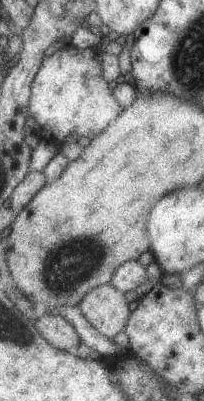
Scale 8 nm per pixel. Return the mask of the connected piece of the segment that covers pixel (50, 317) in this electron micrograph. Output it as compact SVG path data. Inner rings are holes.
M47 312L35 323L41 334L58 349L72 352L82 342L80 333L63 315Z

